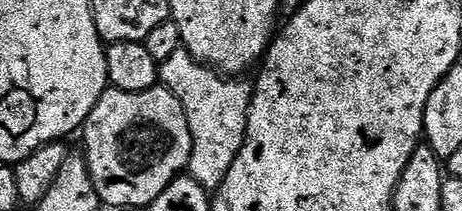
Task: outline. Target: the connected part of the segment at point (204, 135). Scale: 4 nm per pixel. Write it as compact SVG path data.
M183 47L174 51L170 59L159 62L159 66L159 84L170 90L178 103L182 103L182 111L186 111L186 123L190 123L192 154L187 172L205 189L215 191L220 188L220 180L226 171L230 171L244 142L253 86L249 82L247 85L244 79L229 79L201 65Z

